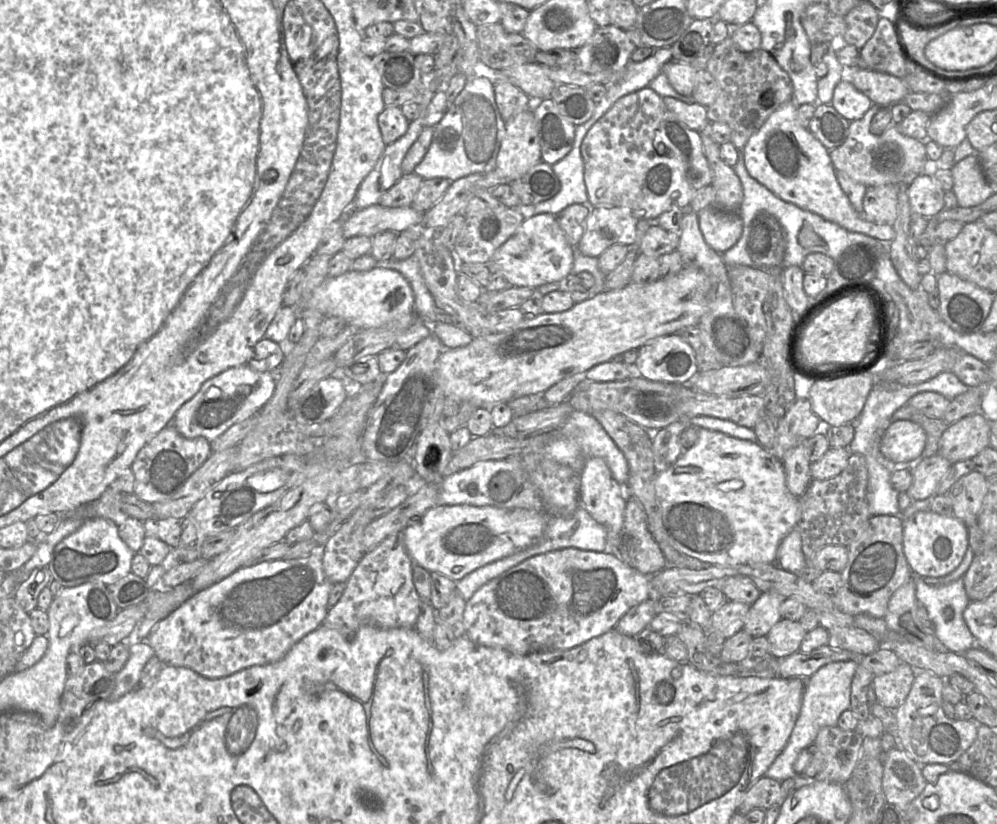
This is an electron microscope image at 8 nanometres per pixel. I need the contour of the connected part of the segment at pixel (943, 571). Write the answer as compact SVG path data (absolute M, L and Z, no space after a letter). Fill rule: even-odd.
M926 510L926 511L916 512L909 519L903 519L903 525L904 525L904 529L903 529L903 552L904 552L904 555L906 557L906 560L910 566L912 573L914 573L916 576L920 576L922 578L923 577L942 577L942 576L949 574L953 570L955 570L958 567L958 565L961 563L961 561L965 555L965 552L969 546L967 526L961 520L957 519L954 516L943 516L943 515L937 514L931 510Z

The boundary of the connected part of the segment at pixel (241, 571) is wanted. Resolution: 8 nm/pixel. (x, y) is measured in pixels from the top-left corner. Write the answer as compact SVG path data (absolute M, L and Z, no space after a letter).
M322 549L319 553L312 553L309 556L302 558L278 559L260 562L251 566L245 566L239 568L228 577L194 594L191 598L186 600L167 617L158 622L147 638L147 641L154 649L155 655L163 662L164 665L186 667L209 679L227 677L238 671L256 665L275 663L280 661L293 647L293 645L300 641L304 636L323 625L328 614L328 599L332 587L333 583L324 572Z

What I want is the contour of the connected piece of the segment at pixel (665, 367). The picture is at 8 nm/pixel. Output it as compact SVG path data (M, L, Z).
M678 334L648 341L638 349L638 374L651 381L687 385L698 374L695 352Z

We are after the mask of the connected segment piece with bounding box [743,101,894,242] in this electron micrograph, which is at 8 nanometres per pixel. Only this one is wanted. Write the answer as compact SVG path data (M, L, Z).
M794 101L782 104L749 138L743 150L749 175L784 201L818 214L848 231L891 242L894 238L892 225L872 222L853 208L837 181L830 150L799 123L797 107Z

